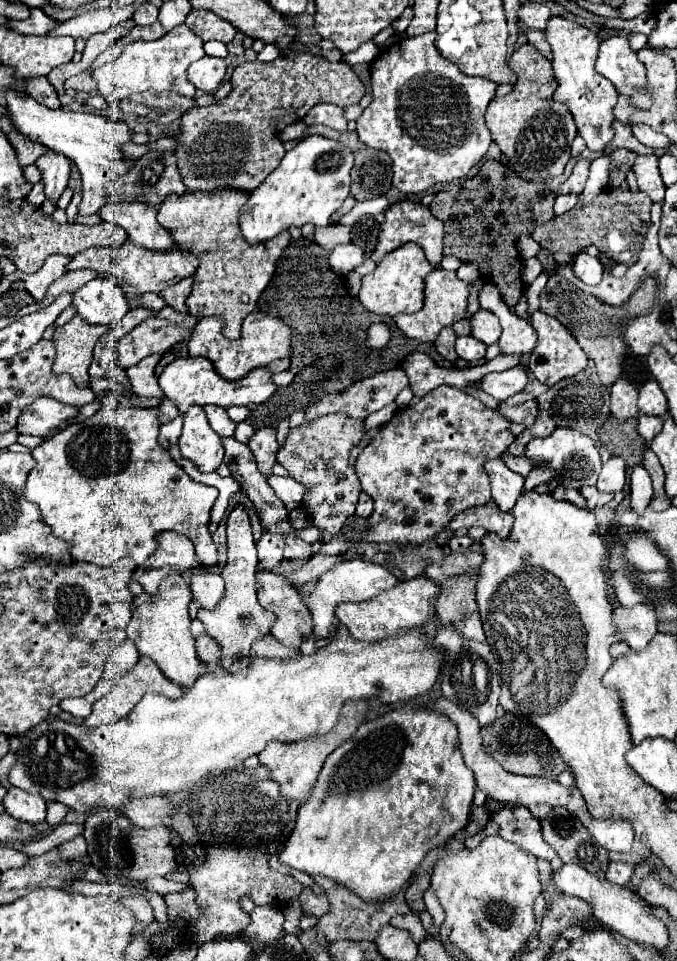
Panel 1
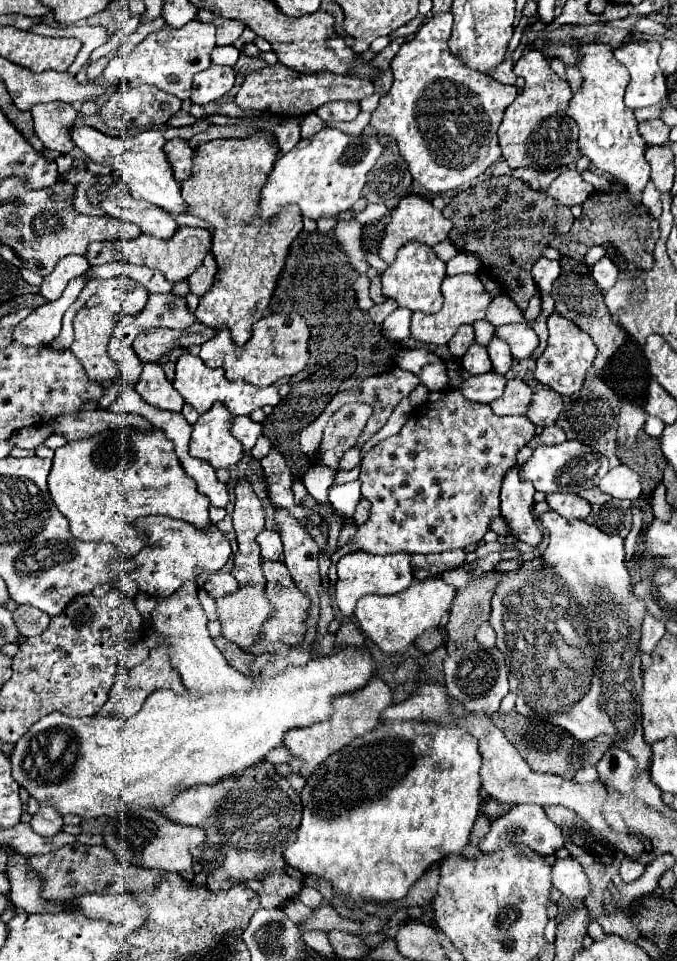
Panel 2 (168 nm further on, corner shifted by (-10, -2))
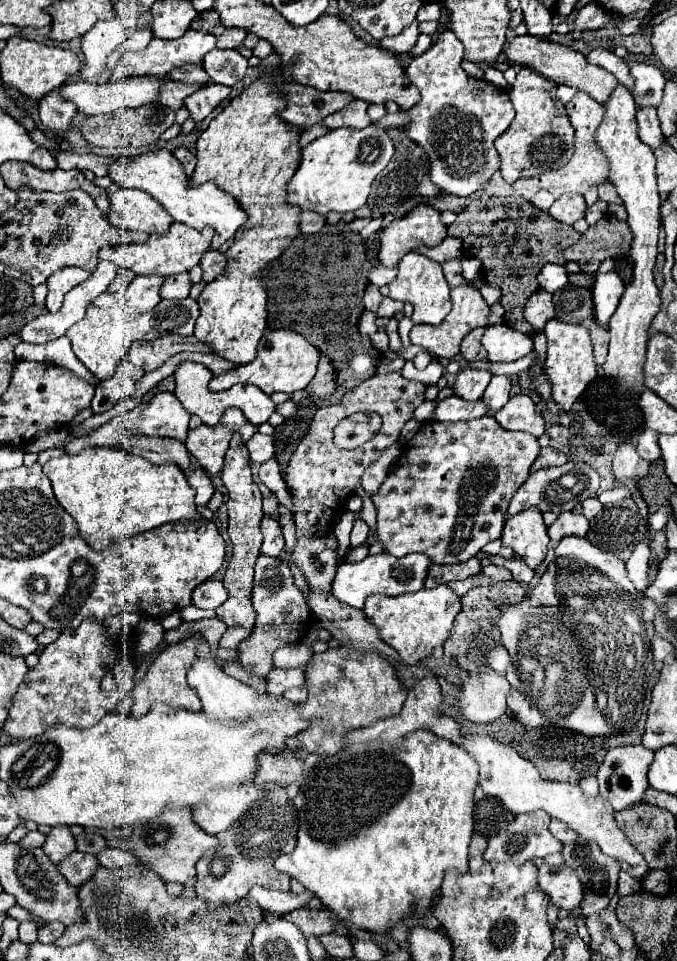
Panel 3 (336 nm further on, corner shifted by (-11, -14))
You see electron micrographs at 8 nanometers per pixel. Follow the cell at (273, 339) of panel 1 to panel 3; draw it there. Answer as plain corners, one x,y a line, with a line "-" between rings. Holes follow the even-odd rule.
266,328
266,336
258,344
256,360
250,364
240,364
240,366
236,366
220,376
214,376
210,380
210,390
218,392
218,390
228,390
234,384
254,384
268,396
274,392
294,394
298,390
304,390
310,384
310,380
316,374
318,358
320,358
318,350
302,334
292,332
292,330

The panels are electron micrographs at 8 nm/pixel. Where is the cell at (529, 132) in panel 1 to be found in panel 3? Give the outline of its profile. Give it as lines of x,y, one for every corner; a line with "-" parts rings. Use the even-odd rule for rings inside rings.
522,68
512,84
510,100
516,108
516,118
510,128
496,140
496,150
500,154
502,178
512,184
520,178
538,176
548,170
558,170
574,154
574,130
566,114
564,104
556,98
556,84
542,78
532,68

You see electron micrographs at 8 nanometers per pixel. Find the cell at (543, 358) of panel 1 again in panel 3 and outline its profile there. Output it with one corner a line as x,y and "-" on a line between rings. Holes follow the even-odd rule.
556,318
546,324
544,334
548,340
548,356
546,356
544,372
552,382
552,400
568,412
572,408
572,404
576,402
576,398
596,378
596,364
594,364
590,334
584,326
564,324

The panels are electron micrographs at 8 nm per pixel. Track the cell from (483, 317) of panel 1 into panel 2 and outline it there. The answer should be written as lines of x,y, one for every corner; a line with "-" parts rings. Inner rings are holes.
493,338
487,350
489,350
489,358
493,362
493,372
495,374
507,374
511,370
511,364
513,364
509,346
505,342
499,342
497,338

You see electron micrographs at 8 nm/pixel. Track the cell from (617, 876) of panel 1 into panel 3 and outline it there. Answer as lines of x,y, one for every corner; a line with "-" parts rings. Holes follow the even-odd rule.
620,872
620,880
618,880
618,894
620,896
628,896
628,894
636,894
642,890
642,882
638,878
632,878
628,872

